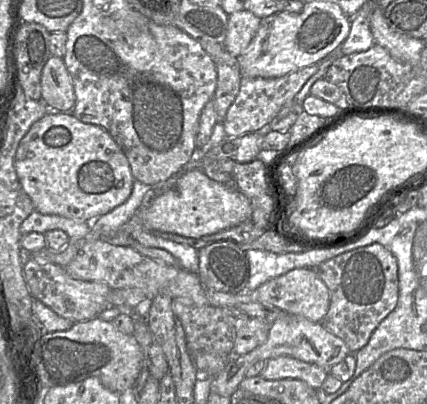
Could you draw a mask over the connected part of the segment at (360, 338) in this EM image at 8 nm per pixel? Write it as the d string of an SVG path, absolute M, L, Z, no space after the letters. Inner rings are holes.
M379 243L356 248L312 268L327 286L330 306L321 324L347 345L350 353L363 348L371 334L396 307L399 298L398 262Z

